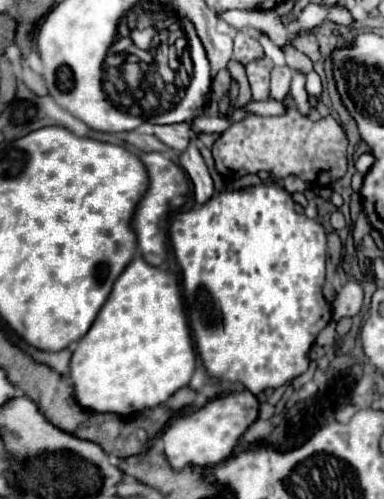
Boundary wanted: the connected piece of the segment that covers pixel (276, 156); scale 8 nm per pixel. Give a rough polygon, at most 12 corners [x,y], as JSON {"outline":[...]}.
{"outline":[[249,114],[213,144],[217,172],[333,184],[347,136],[333,116]]}

